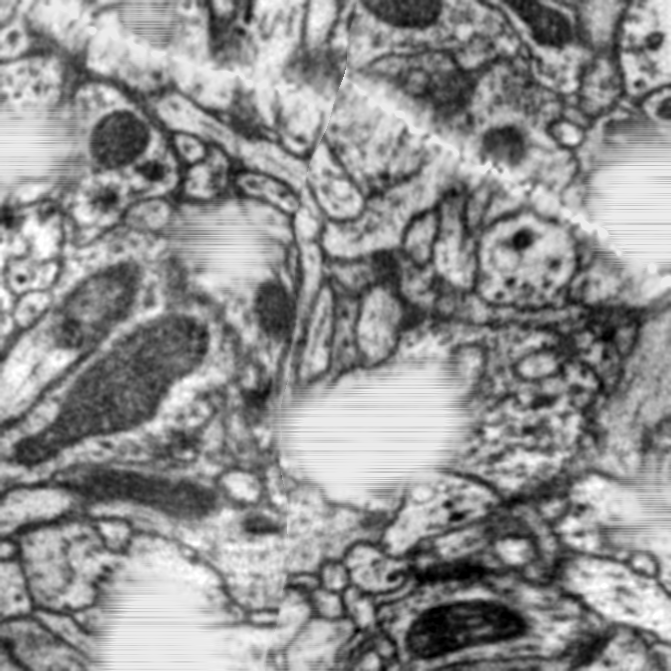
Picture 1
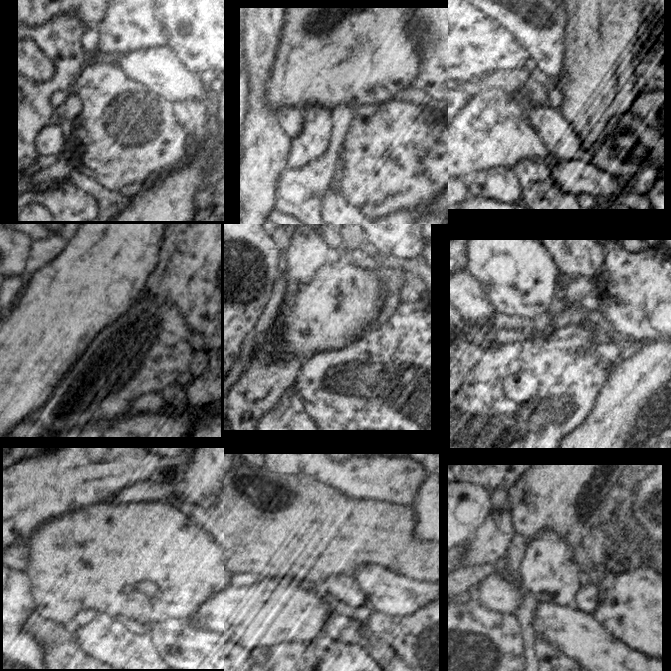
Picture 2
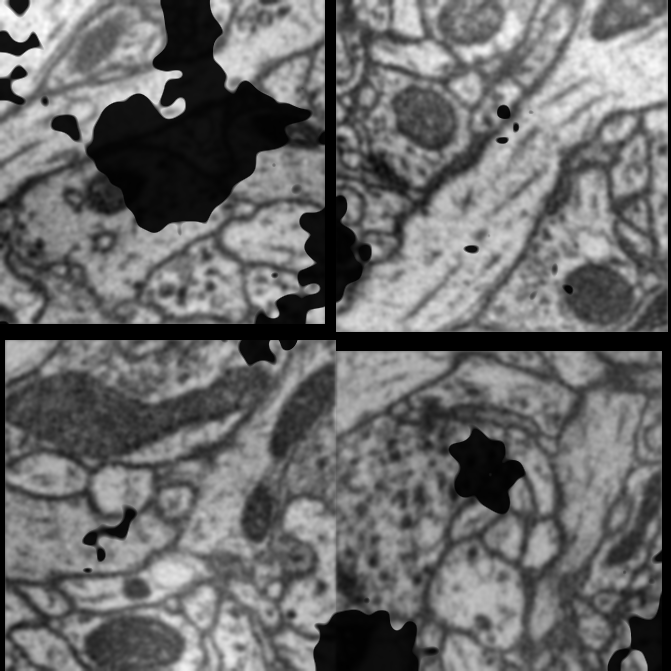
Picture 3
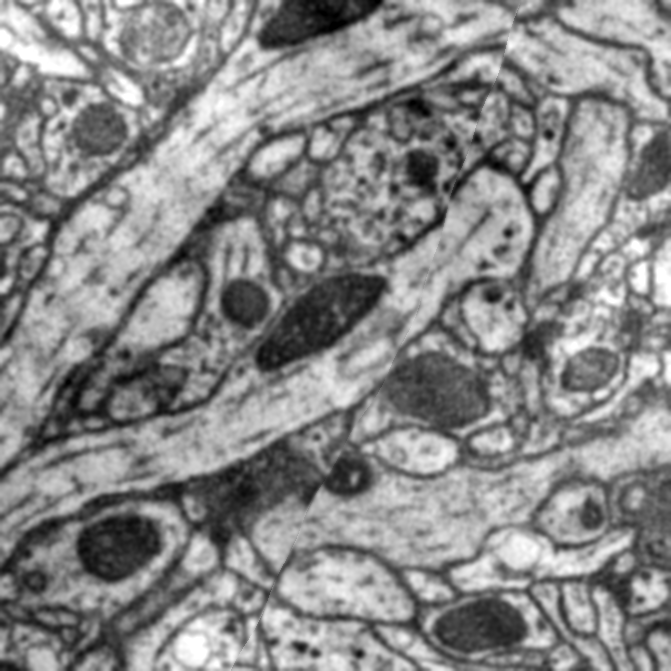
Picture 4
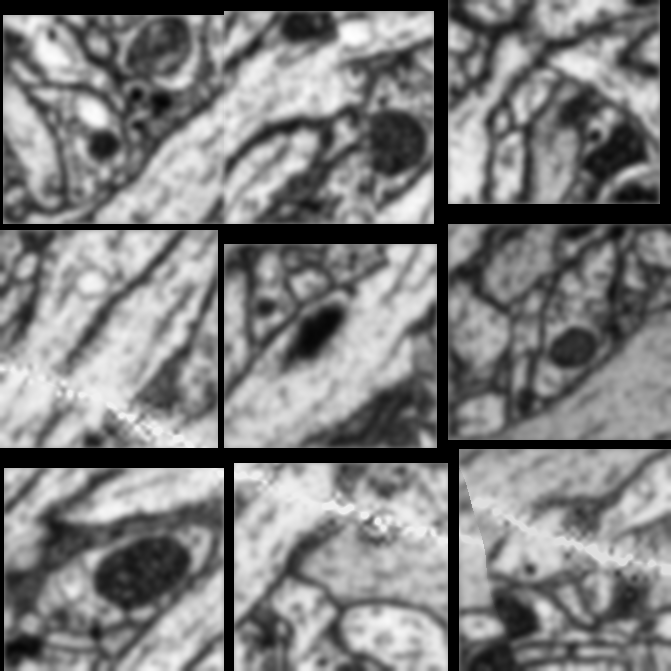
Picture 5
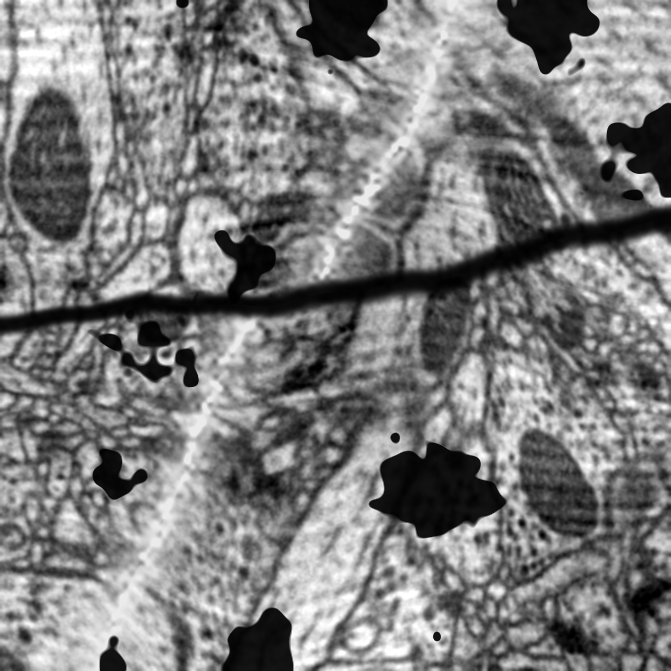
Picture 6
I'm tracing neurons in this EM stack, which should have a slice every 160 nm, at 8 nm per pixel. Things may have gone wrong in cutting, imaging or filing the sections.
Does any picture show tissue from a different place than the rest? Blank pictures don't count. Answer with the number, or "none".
6

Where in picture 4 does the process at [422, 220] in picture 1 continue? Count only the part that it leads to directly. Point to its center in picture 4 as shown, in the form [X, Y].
[514, 156]

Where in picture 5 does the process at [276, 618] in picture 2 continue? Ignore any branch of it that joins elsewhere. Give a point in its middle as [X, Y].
[409, 643]

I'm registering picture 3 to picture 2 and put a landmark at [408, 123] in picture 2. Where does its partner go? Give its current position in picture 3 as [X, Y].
[385, 441]

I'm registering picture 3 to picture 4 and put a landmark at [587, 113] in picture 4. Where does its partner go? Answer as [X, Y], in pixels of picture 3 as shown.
[577, 465]

